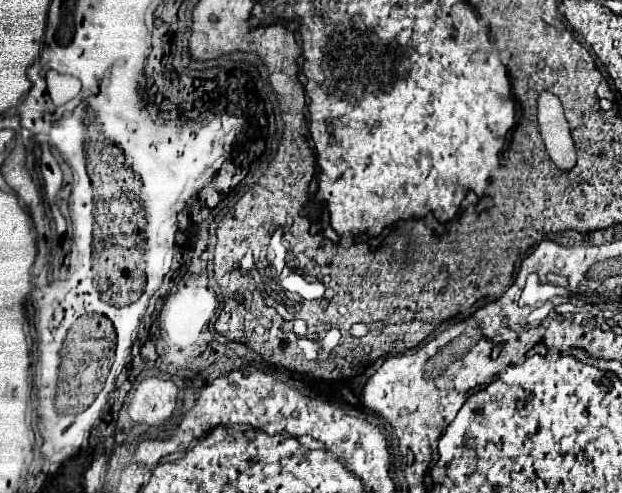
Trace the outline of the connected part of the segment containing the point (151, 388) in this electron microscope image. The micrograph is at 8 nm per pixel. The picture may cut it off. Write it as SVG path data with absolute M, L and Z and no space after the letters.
M157 376L143 378L129 402L129 416L137 424L159 426L167 422L177 404L177 386Z

